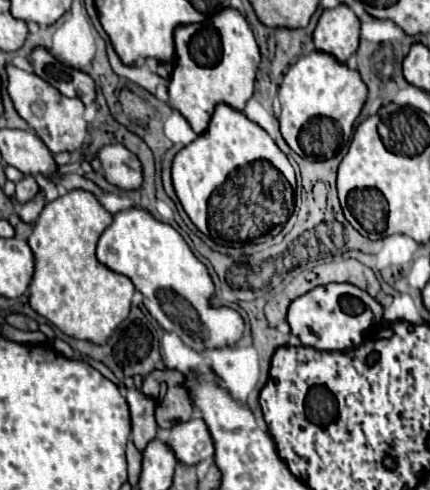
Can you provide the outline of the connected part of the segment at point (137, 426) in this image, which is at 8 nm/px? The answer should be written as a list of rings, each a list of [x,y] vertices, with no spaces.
[[[130,388],[126,390],[126,400],[132,414],[132,440],[136,448],[142,452],[150,440],[154,440],[158,432],[158,424],[154,418],[156,402],[152,396],[146,396],[142,390]]]

